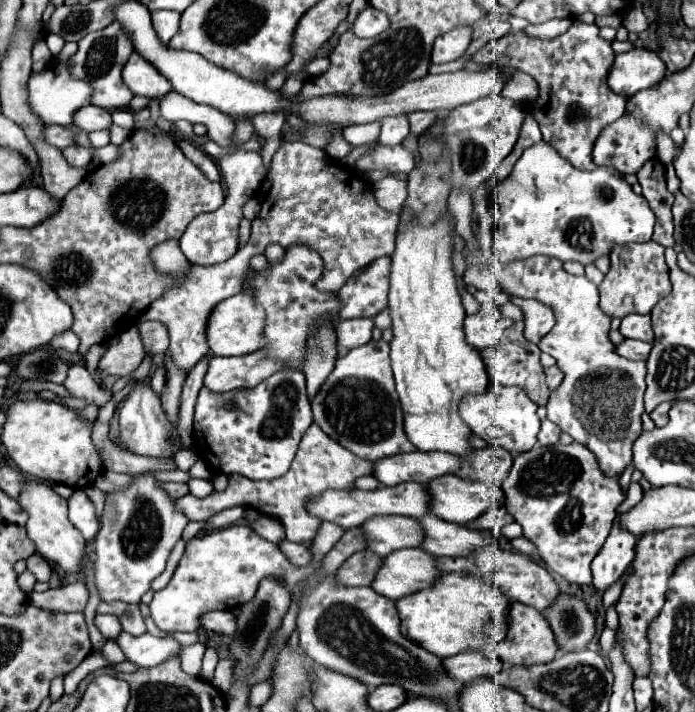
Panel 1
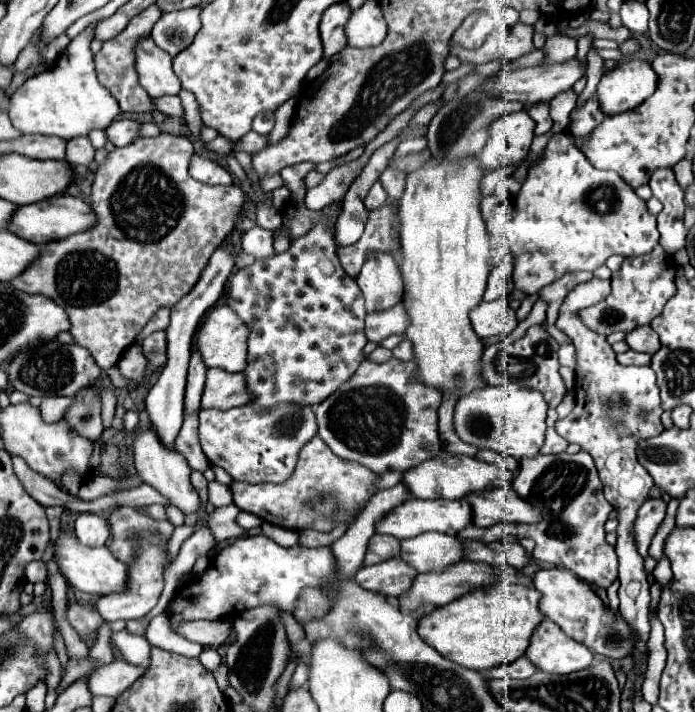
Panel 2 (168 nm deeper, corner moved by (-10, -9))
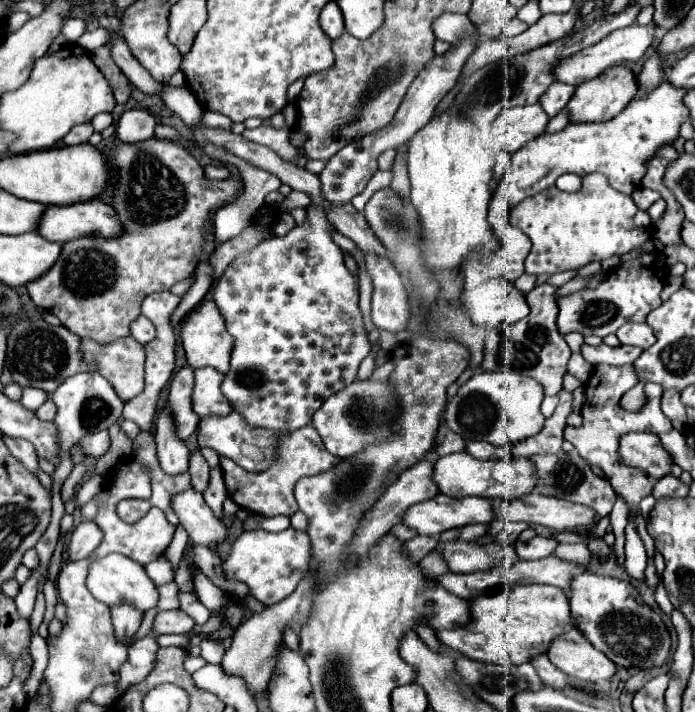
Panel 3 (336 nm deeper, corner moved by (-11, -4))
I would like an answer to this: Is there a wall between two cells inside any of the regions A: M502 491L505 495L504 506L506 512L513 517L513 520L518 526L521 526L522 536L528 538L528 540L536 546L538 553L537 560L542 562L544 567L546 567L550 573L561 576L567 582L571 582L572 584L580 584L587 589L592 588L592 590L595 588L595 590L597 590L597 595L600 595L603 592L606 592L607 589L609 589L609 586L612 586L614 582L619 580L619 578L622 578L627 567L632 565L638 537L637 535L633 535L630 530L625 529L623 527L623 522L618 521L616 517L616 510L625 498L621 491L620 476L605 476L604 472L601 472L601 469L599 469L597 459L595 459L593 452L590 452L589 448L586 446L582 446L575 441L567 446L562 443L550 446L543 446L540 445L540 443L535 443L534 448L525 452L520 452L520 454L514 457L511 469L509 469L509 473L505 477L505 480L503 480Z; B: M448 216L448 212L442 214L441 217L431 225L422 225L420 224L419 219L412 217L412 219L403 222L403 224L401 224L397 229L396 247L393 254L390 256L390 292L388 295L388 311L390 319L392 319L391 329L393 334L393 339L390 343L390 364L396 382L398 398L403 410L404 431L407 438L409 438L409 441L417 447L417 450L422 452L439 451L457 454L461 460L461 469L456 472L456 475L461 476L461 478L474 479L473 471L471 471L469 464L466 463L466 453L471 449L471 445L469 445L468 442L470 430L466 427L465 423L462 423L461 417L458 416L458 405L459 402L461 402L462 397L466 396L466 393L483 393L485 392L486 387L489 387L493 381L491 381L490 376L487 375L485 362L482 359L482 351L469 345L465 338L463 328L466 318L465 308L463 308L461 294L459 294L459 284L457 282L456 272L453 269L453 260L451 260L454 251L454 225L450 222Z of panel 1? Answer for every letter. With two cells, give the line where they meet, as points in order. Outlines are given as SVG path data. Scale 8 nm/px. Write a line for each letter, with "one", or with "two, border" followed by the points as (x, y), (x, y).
A: two, border (616, 519), (609, 528), (609, 533), (601, 547), (592, 559), (591, 587)
B: one

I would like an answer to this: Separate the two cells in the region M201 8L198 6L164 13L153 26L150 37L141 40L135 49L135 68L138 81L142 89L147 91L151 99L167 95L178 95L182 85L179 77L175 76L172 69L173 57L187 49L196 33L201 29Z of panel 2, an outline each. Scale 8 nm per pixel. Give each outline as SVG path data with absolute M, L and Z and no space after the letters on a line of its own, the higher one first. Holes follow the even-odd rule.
M198 6L164 13L153 26L150 38L157 47L176 57L187 49L201 29L201 8Z
M147 37L135 49L135 68L142 89L151 99L178 95L182 85L172 69L173 56Z

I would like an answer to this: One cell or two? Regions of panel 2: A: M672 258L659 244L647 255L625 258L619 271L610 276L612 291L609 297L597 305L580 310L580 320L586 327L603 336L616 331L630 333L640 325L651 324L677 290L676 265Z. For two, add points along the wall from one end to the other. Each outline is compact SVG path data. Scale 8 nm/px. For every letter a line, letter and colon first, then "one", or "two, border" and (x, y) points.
A: one

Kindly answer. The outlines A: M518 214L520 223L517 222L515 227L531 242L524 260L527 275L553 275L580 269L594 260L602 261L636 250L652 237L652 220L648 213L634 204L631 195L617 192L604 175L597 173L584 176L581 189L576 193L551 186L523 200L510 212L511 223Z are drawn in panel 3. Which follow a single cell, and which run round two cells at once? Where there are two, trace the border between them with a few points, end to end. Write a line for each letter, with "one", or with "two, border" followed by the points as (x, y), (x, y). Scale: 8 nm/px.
A: one

